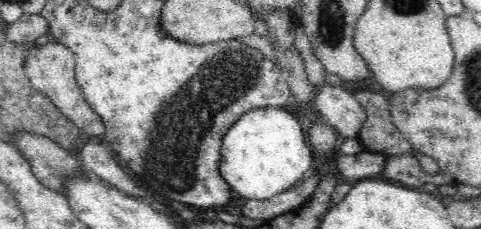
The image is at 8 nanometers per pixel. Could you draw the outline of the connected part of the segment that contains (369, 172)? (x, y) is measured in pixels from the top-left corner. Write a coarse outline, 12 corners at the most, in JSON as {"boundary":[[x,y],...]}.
{"boundary":[[366,151],[335,163],[344,181],[371,179],[387,155]]}

